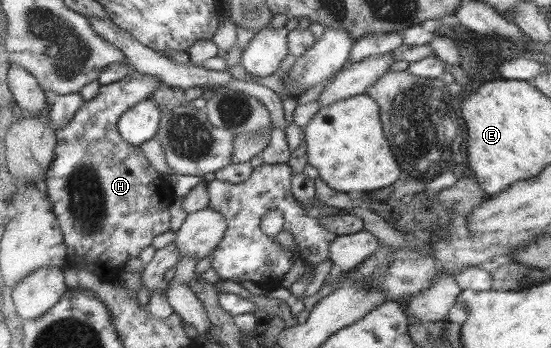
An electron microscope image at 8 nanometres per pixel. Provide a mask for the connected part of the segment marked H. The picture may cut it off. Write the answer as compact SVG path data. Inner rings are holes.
M131 70L125 78L101 85L98 95L85 102L70 123L58 132L57 156L45 175L44 185L52 209L61 221L70 259L81 265L80 268L94 269L94 273L98 273L105 282L116 281L118 275L125 271L124 264L128 259L140 257L140 253L152 245L154 237L170 231L172 227L170 207L174 201L170 201L170 197L175 197L172 187L162 179L162 173L152 167L140 146L132 145L122 137L117 125L130 108L150 100L159 83L157 77Z

